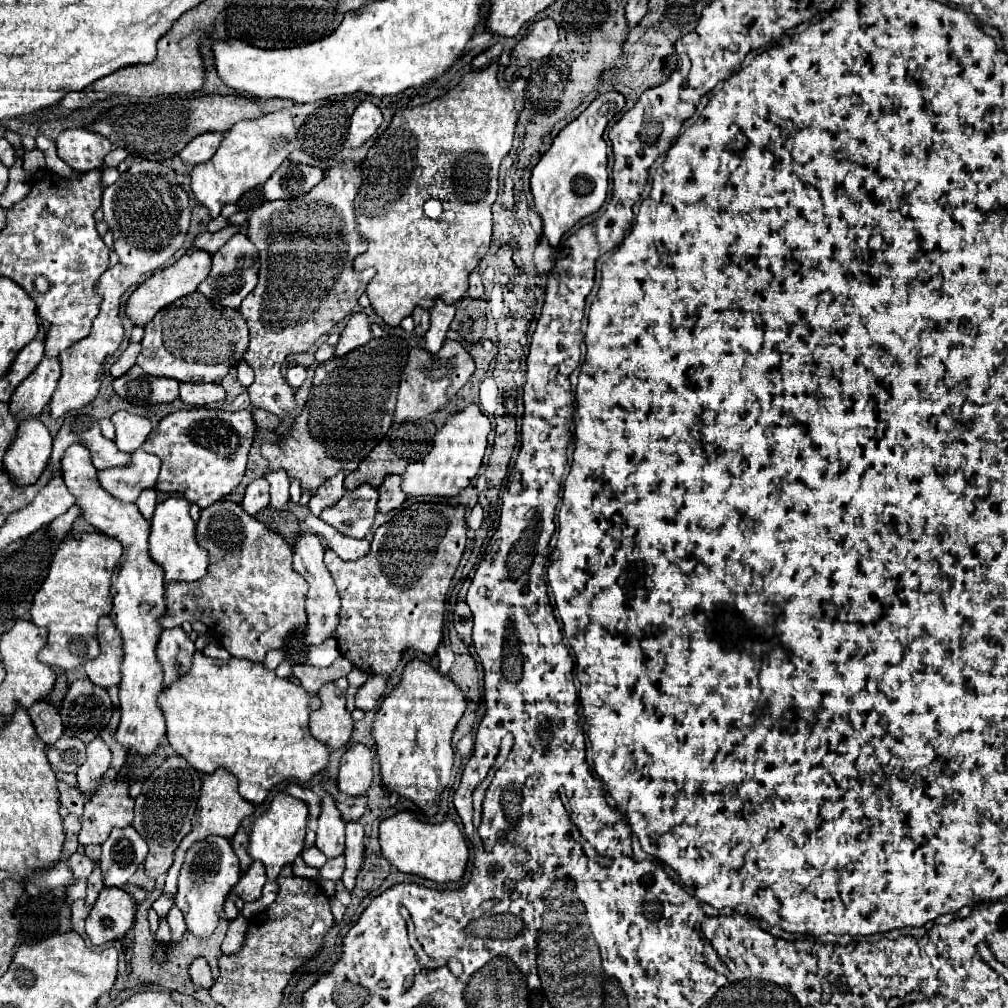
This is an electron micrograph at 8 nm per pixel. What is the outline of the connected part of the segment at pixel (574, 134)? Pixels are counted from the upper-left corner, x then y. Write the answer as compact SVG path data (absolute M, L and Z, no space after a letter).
M605 92L595 98L579 118L575 118L555 136L551 148L533 168L531 192L543 218L543 236L551 246L559 246L567 230L571 230L581 218L599 212L603 206L609 186L607 146L603 140L603 130L609 118L615 118L623 106L625 98L619 92Z

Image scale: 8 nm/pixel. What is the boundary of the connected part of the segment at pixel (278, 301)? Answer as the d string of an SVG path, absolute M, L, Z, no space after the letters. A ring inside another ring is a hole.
M341 160L325 172L325 178L311 192L303 194L301 198L265 202L263 206L255 208L249 218L247 238L259 248L261 270L259 284L241 302L239 308L249 324L251 336L245 362L255 370L255 382L247 388L247 392L257 408L273 412L279 418L283 418L295 406L293 388L287 386L285 378L281 376L281 366L285 358L309 350L321 334L327 334L335 324L339 324L347 314L351 314L357 308L359 296L367 290L367 284L375 276L375 272L353 270L353 258L365 252L365 242L355 226L353 210L353 200L361 182L361 168L353 160Z

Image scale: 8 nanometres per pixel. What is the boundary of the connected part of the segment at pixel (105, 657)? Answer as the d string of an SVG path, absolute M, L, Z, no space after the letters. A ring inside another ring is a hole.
M103 616L99 620L97 638L101 644L101 654L95 660L89 660L85 664L85 672L87 672L89 680L101 688L119 686L119 682L121 682L119 666L123 660L123 642L109 616Z

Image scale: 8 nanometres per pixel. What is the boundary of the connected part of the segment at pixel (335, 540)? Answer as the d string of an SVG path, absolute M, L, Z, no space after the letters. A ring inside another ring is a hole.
M307 516L305 518L307 526L309 526L309 532L311 534L319 534L325 538L327 546L341 558L341 560L355 560L355 558L361 558L369 552L369 540L357 540L357 538L351 538L351 536L345 536L341 532L337 532L333 526L325 524L323 520L315 518L315 516Z

